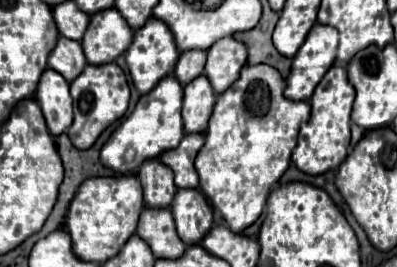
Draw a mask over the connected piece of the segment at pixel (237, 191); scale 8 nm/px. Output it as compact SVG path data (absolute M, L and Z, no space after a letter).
M244 65L240 79L234 81L224 93L218 95L210 125L206 131L206 143L196 157L196 171L200 175L200 189L214 209L218 209L234 233L242 233L262 213L266 197L272 185L284 175L290 165L290 155L296 147L300 125L310 117L308 101L290 101L284 97L286 81L278 69L270 65Z

